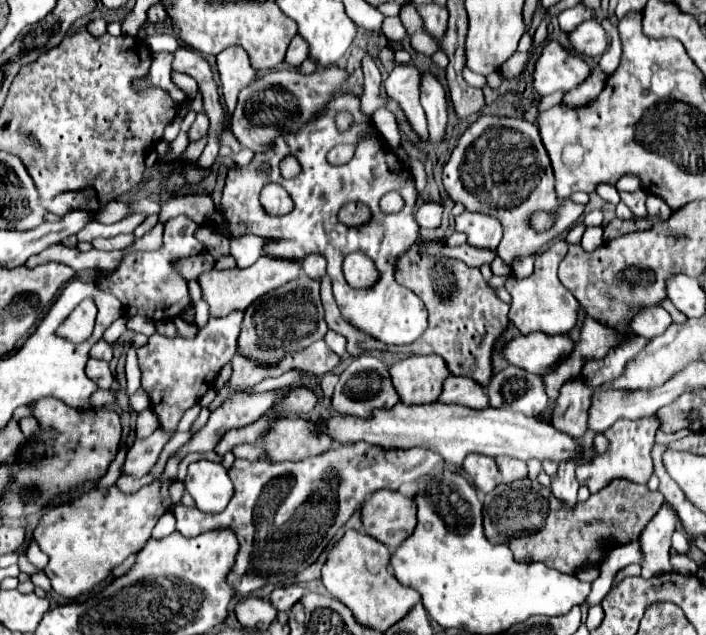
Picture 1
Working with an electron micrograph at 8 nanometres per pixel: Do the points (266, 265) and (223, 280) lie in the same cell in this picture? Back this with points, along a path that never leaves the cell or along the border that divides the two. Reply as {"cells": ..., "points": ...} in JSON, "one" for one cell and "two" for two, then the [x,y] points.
{"cells":"one","points":[[243,276]]}

